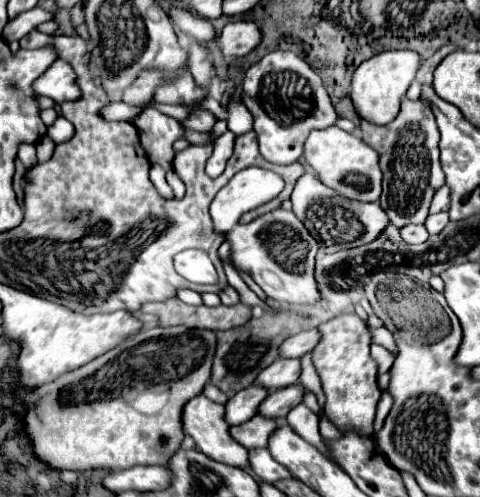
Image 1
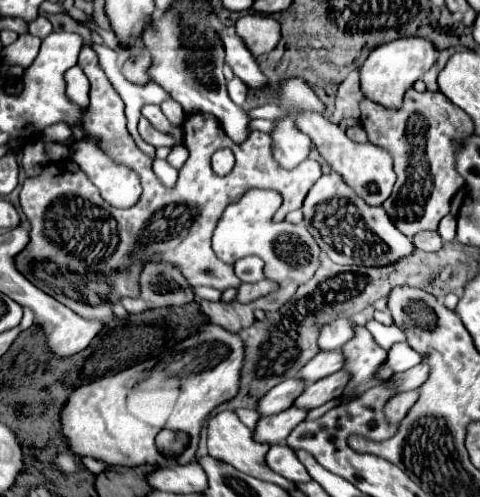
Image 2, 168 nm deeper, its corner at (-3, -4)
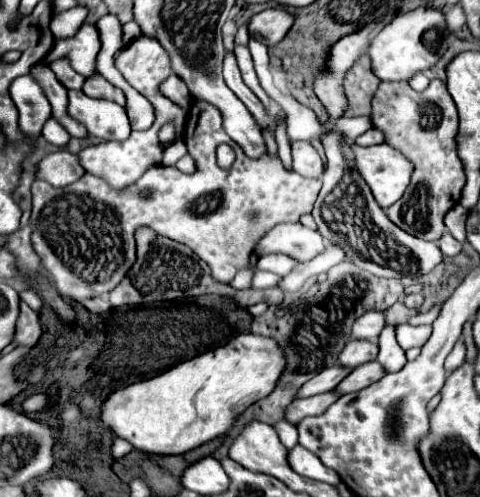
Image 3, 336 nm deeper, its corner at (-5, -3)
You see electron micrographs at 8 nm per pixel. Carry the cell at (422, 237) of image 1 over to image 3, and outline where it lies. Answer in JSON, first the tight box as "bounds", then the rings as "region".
{"bounds":[439,233,463,257],"region":[[[445,233],[445,235],[439,239],[439,247],[441,247],[443,255],[447,255],[447,257],[455,257],[455,255],[461,251],[463,245],[461,245],[457,239],[453,239],[449,233]]]}

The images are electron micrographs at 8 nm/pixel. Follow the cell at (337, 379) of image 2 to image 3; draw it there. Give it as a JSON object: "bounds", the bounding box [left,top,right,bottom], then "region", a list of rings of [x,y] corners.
{"bounds":[335,361,385,393],"region":[[[371,361],[371,363],[365,363],[365,365],[359,365],[355,371],[351,371],[351,375],[347,379],[343,379],[335,391],[341,391],[341,393],[353,393],[353,391],[359,391],[359,389],[365,389],[367,385],[373,385],[375,381],[379,381],[379,377],[385,375],[385,369],[381,367],[379,361]]]}

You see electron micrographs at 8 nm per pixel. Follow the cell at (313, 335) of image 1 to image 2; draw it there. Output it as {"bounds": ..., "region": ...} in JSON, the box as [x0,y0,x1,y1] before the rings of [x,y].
{"bounds":[317,318,353,352],"region":[[[337,318],[321,330],[317,346],[321,352],[339,350],[351,336],[353,336],[353,322],[349,318]]]}

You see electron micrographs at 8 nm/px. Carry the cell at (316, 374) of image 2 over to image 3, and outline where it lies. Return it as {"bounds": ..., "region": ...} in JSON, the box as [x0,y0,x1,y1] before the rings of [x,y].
{"bounds":[339,341,379,367],"region":[[[351,341],[339,355],[339,365],[343,367],[359,367],[363,363],[369,363],[369,361],[375,361],[377,359],[377,353],[379,353],[379,347],[377,343],[371,343],[371,341]]]}

